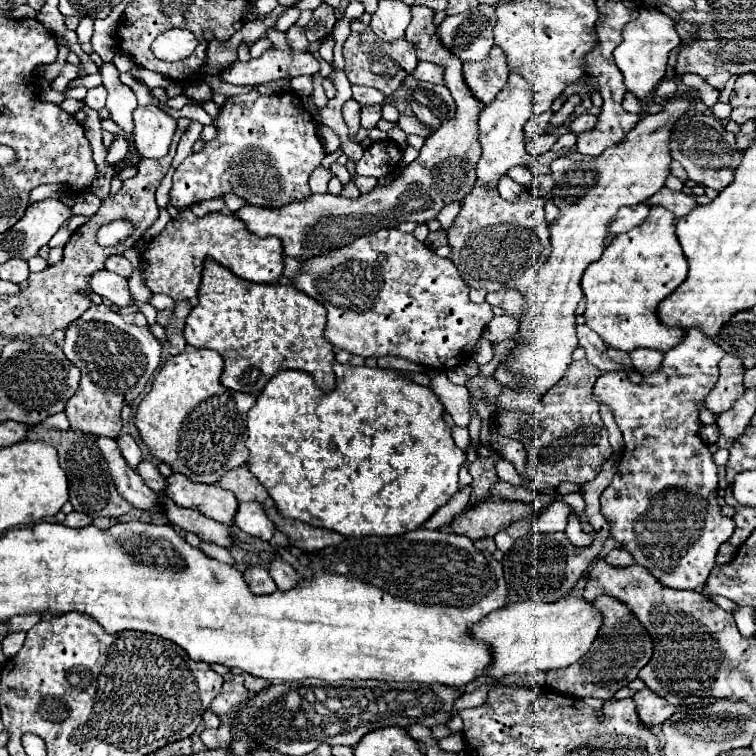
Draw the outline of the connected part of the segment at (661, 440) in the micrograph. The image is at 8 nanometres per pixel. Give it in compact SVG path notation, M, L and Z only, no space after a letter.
M578 325L576 335L580 347L586 349L586 359L598 369L606 371L596 381L596 401L606 403L614 411L616 423L624 435L624 455L620 467L610 487L600 495L600 511L610 525L610 537L622 549L626 549L638 565L650 569L650 573L666 587L700 591L712 567L716 565L720 545L726 543L736 529L734 519L722 515L720 511L718 467L712 459L712 453L708 451L708 445L700 439L702 423L698 419L700 409L704 405L704 397L718 381L718 363L724 357L724 349L718 343L708 341L698 329L690 329L686 331L686 337L680 345L664 353L660 369L653 373L640 372L644 380L634 385L626 377L626 373L636 369L614 363L606 353L604 341L588 325Z

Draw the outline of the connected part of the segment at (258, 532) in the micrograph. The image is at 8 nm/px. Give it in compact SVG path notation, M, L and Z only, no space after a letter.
M254 501L238 505L238 511L236 511L234 519L232 519L232 525L242 529L244 533L260 537L264 541L268 541L272 537L272 533L274 533L272 523L268 521L262 505L254 503Z

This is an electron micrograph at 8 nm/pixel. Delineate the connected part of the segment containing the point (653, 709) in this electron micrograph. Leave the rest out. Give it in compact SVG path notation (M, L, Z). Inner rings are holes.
M642 689L638 691L632 701L636 703L636 711L638 711L638 717L640 721L646 725L646 727L654 727L654 725L660 725L664 723L668 717L674 715L676 707L670 705L666 699L658 697L656 693L652 693L650 689Z

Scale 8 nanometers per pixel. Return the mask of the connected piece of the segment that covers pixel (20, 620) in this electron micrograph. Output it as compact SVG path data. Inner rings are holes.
M32 613L32 615L16 615L16 617L12 617L10 619L10 623L8 623L8 633L16 633L16 631L28 631L38 619L40 619L42 615L38 615L38 613Z

